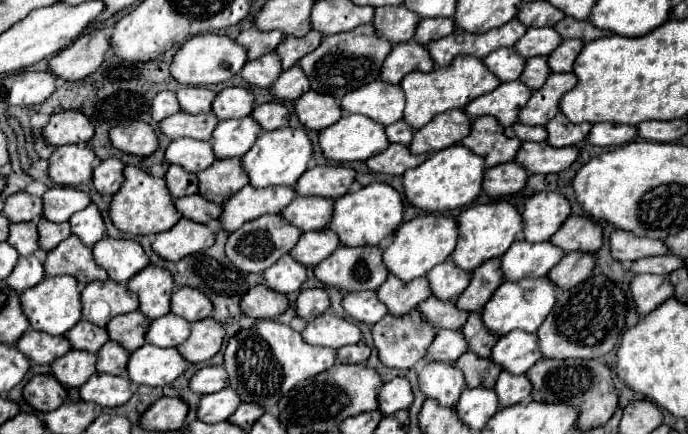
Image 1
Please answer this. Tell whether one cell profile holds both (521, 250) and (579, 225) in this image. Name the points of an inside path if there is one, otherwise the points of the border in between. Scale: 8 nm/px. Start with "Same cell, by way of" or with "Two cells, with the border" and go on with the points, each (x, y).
Two cells, with the border (550, 241), (552, 243), (555, 243), (559, 248), (562, 248), (566, 253)

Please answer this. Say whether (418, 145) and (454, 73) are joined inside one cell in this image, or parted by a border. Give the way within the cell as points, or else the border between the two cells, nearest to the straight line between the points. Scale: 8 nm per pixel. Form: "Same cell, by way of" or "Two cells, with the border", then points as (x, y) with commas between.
Two cells, with the border (416, 131), (423, 129), (435, 116), (437, 116), (437, 114), (442, 114), (443, 112), (448, 112), (449, 110), (457, 108), (465, 109)

